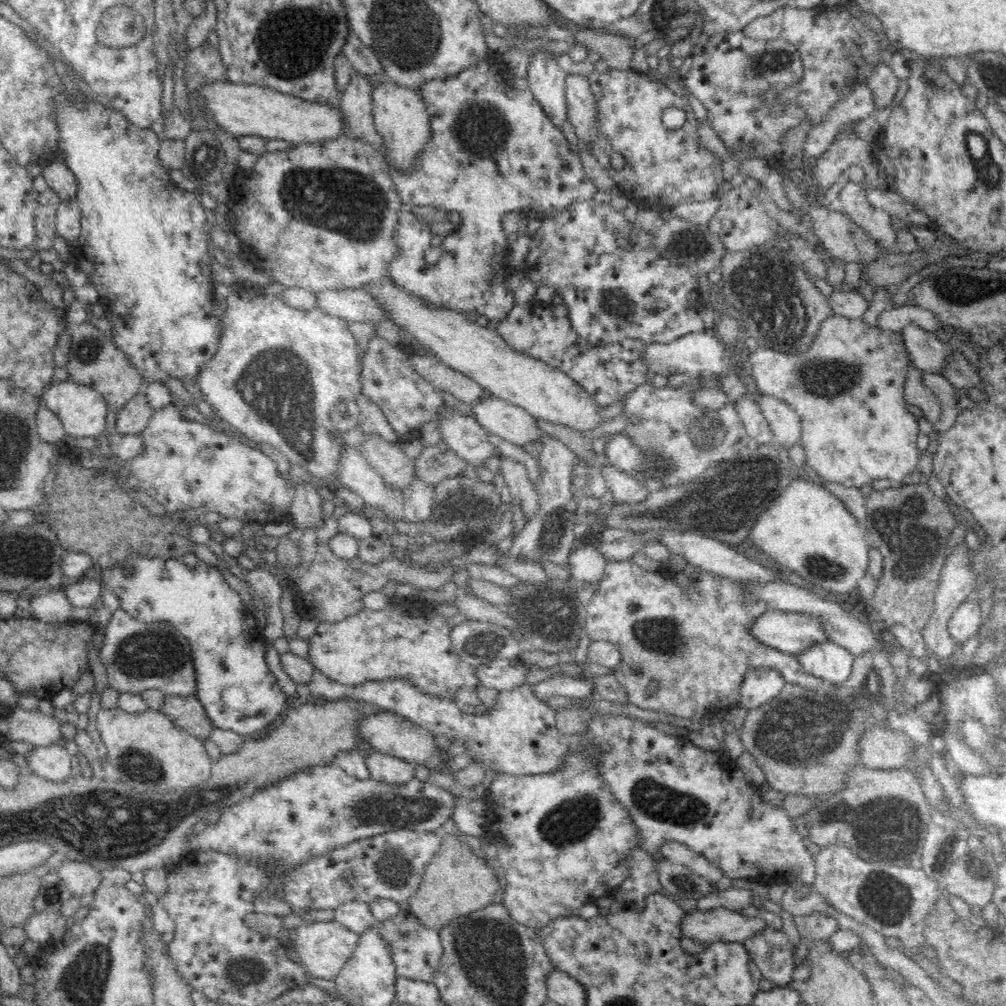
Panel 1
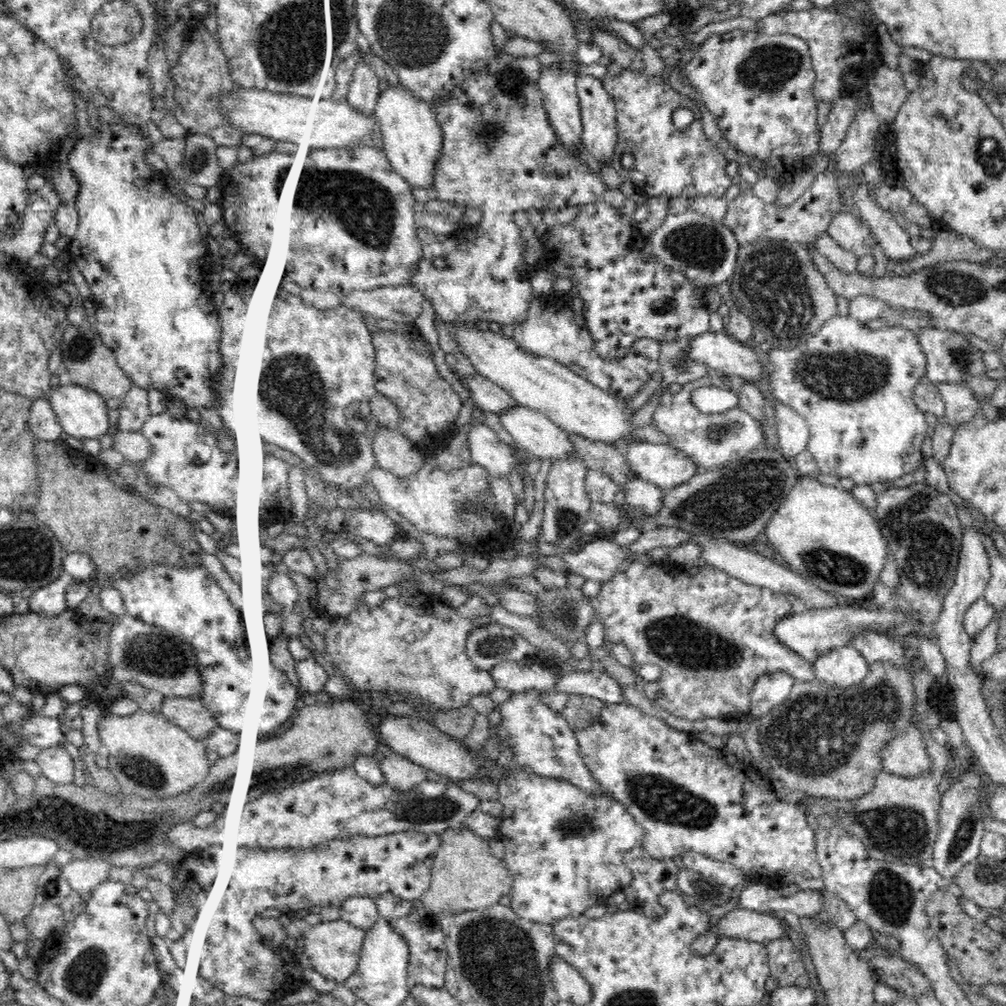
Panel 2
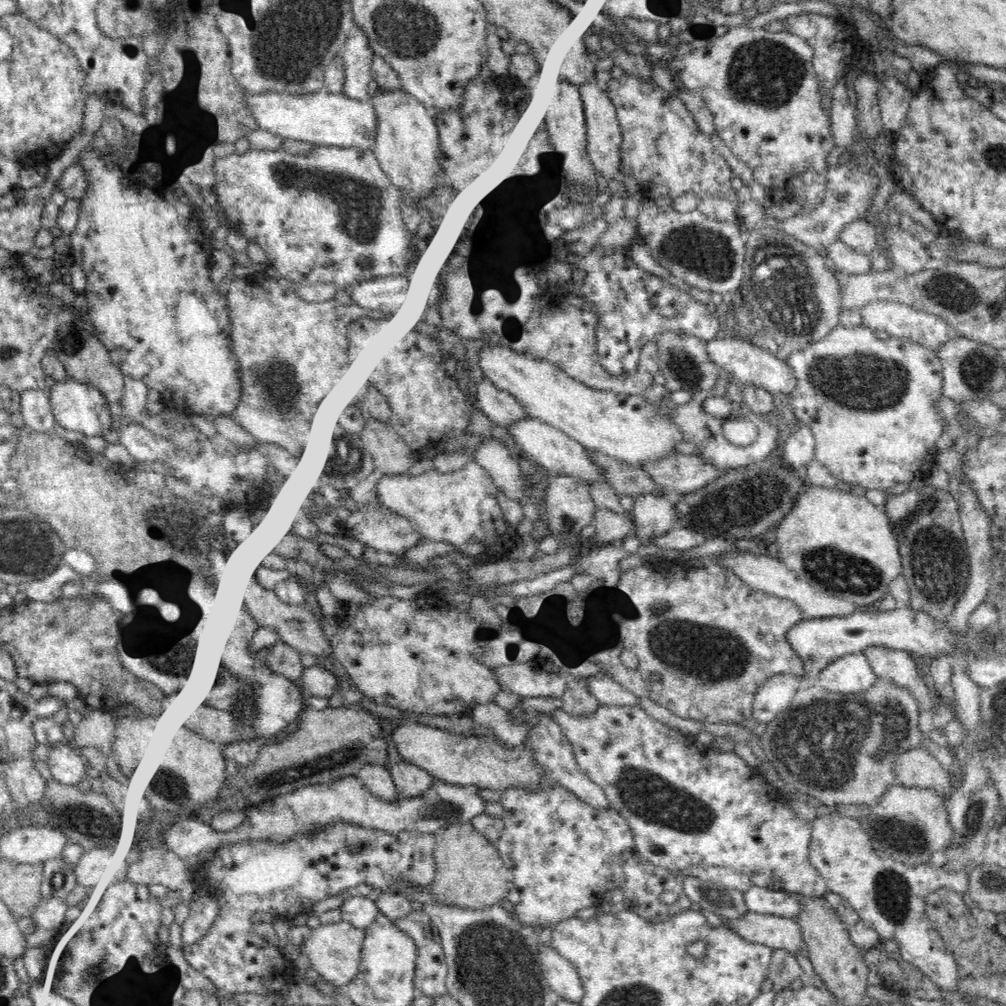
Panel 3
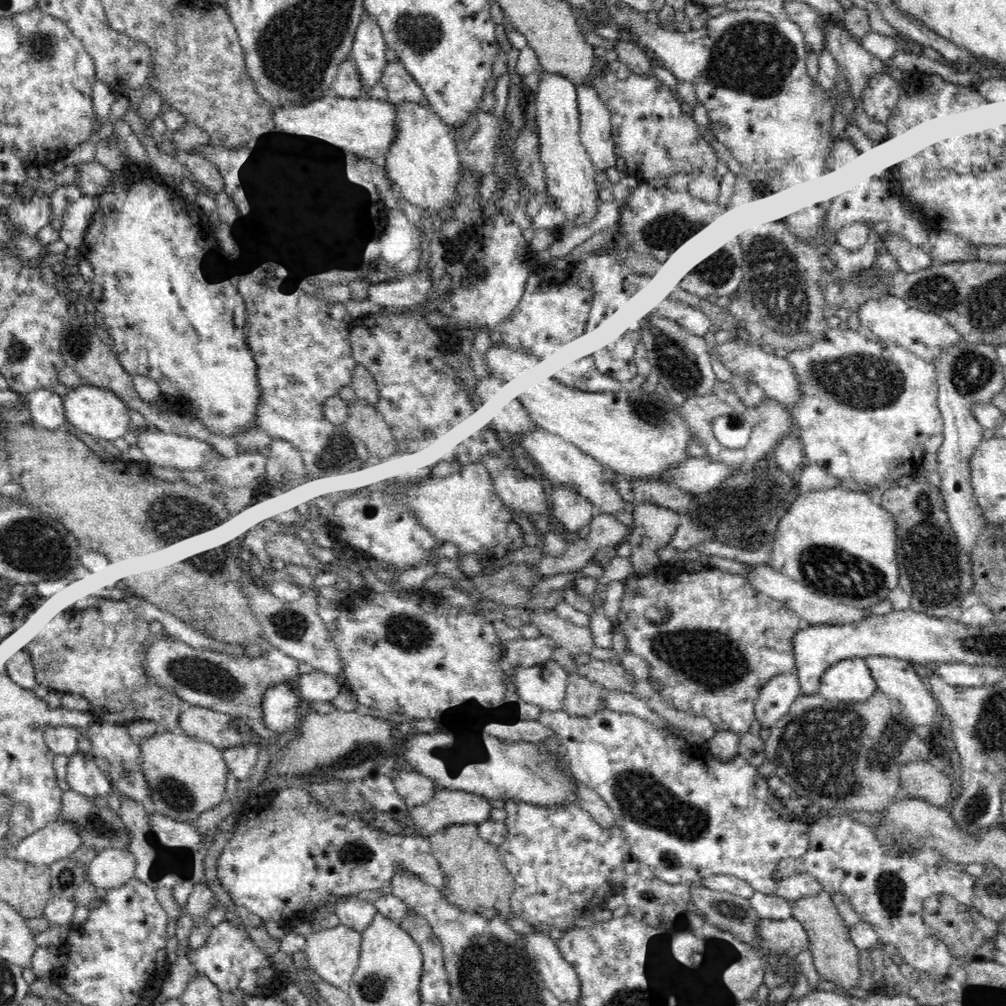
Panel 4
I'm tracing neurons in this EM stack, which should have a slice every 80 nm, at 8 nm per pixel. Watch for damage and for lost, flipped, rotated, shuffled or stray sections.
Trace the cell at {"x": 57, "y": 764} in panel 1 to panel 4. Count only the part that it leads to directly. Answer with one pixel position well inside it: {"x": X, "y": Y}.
{"x": 86, "y": 779}

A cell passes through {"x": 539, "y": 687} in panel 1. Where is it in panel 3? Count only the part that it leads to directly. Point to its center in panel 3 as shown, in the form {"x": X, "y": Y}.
{"x": 609, "y": 693}

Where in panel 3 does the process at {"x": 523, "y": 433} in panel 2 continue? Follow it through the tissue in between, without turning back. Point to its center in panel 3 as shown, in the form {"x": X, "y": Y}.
{"x": 557, "y": 453}

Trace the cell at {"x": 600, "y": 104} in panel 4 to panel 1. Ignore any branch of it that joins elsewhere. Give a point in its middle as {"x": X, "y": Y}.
{"x": 581, "y": 101}

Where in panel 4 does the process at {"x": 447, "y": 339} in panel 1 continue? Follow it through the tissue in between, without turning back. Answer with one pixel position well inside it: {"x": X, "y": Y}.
{"x": 641, "y": 435}

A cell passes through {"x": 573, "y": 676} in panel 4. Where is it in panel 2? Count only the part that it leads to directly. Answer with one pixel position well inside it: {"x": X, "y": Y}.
{"x": 583, "y": 711}

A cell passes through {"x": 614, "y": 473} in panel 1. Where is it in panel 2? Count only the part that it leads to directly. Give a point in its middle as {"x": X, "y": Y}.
{"x": 646, "y": 498}

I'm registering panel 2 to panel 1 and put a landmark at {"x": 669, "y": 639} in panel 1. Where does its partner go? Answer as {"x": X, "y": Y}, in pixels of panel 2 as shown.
{"x": 677, "y": 640}

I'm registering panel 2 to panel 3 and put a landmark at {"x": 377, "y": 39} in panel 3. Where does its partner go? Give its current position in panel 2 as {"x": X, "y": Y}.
{"x": 388, "y": 44}

